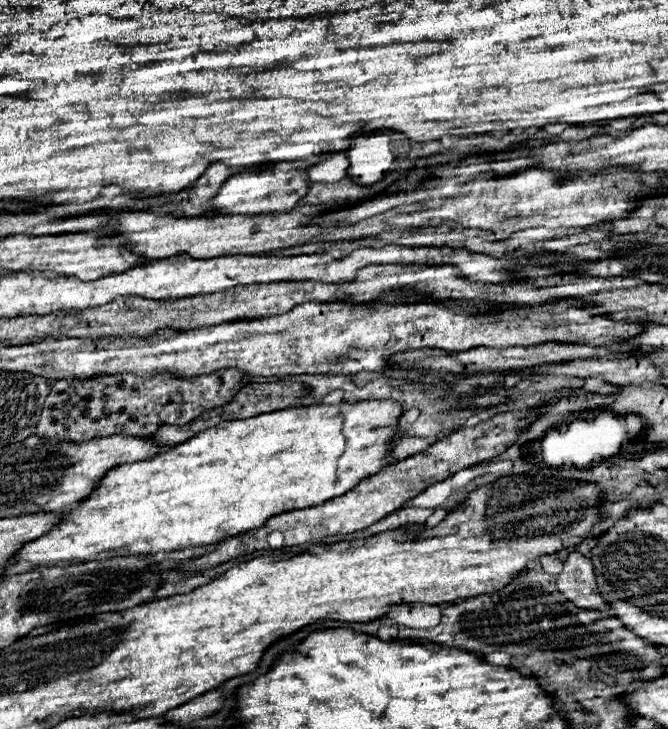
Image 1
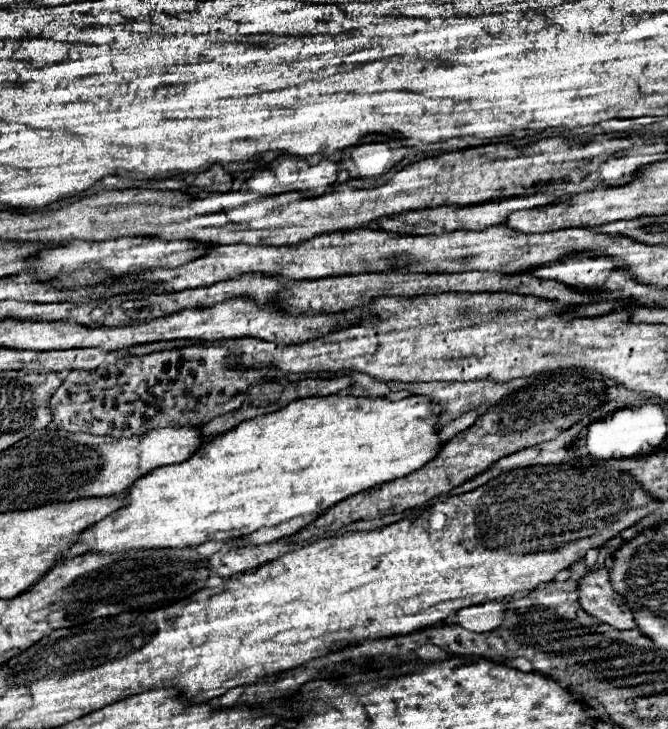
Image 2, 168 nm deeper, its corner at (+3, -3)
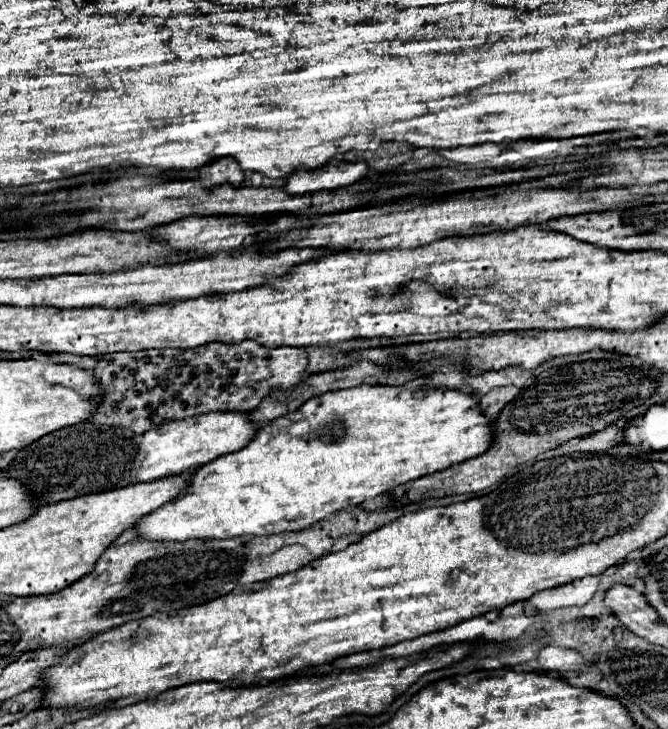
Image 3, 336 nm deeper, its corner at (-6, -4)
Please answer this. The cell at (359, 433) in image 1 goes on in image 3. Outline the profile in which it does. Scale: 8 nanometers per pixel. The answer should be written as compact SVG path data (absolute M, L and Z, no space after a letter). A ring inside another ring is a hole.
M360 385L324 393L322 397L306 401L298 411L260 427L240 451L198 467L190 475L184 491L160 509L144 515L134 525L134 531L138 539L152 541L234 539L302 531L348 505L358 505L370 497L388 493L398 485L472 459L484 453L490 441L490 421L480 413L478 401L462 391L430 389L422 399L416 399L414 393L404 387ZM290 429L302 429L302 435L292 435Z

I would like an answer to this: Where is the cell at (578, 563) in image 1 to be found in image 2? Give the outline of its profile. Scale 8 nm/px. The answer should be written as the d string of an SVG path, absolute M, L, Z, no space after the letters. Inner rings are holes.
M605 568L591 570L587 576L581 578L579 604L587 614L617 630L637 628L633 612L623 596L613 590L609 582L609 572Z

